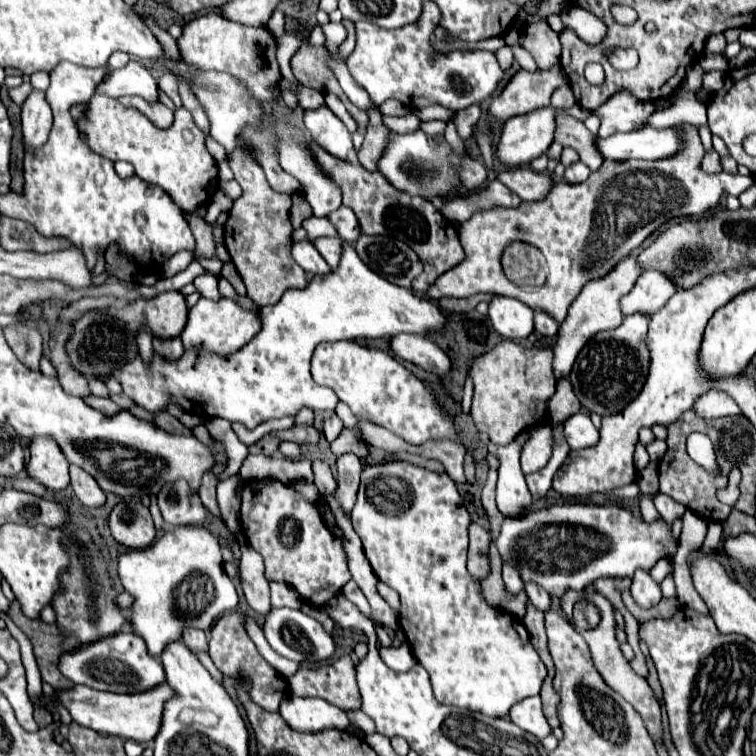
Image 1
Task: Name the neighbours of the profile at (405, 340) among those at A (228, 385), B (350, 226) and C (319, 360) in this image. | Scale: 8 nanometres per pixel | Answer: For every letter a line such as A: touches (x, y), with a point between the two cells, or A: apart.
A: touches (409, 333)
B: apart
C: touches (398, 359)

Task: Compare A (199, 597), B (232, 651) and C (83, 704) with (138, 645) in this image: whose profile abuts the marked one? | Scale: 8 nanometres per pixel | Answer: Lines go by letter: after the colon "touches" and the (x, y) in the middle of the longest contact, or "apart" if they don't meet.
A: touches (145, 643)
B: apart
C: touches (119, 693)

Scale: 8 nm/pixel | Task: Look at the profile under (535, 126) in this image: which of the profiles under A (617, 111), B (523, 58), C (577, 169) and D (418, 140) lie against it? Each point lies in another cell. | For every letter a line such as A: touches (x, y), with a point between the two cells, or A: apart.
A: apart
B: apart
C: apart
D: apart

